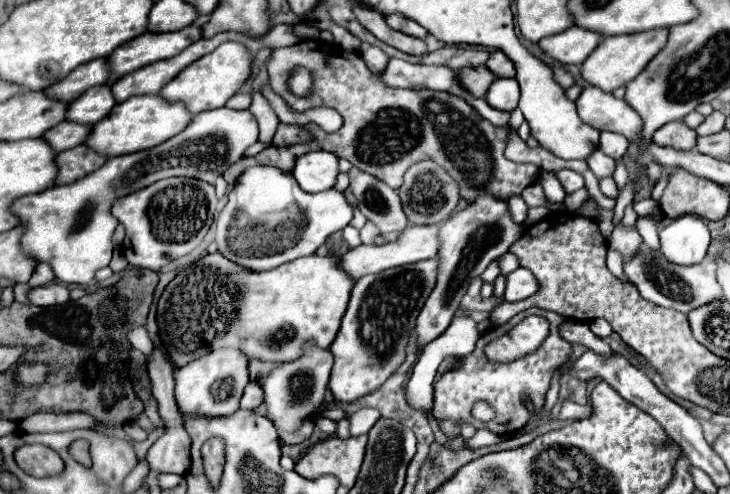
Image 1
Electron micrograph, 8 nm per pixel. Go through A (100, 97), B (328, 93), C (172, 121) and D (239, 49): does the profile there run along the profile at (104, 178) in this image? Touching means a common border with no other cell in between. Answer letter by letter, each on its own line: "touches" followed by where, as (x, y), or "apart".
A: apart
B: touches (231, 165)
C: touches (156, 145)
D: touches (208, 109)

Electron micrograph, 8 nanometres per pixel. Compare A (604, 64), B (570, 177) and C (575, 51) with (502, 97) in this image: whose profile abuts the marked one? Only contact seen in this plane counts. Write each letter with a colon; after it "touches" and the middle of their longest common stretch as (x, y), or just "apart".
A: apart
B: apart
C: apart

